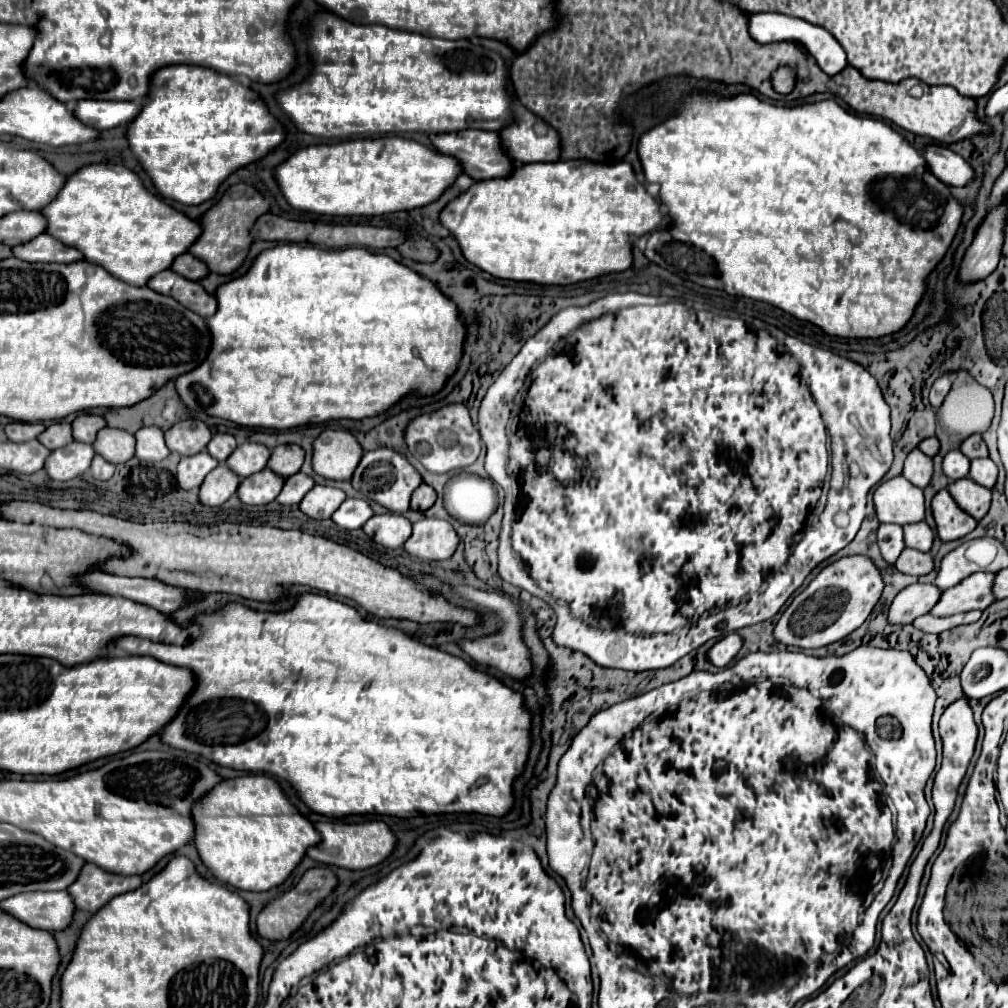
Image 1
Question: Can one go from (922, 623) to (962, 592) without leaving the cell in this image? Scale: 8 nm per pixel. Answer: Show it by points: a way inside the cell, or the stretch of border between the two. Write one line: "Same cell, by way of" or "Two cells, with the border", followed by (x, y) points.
Two cells, with the border (929, 614), (934, 615), (935, 617), (948, 617), (959, 613), (966, 613), (967, 611), (981, 610), (982, 612)

